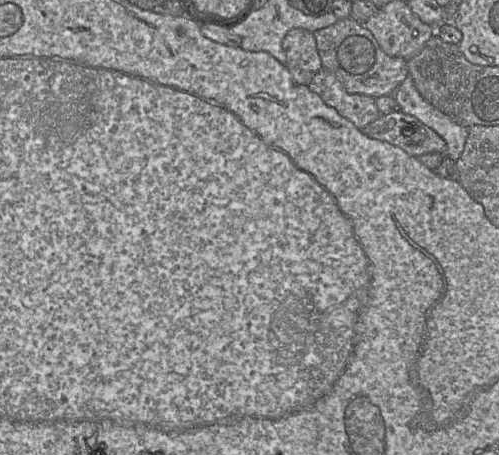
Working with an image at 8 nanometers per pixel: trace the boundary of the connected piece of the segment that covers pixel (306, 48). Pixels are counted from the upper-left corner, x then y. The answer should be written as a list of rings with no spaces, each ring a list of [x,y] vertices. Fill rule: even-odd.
[[[304,28],[291,29],[285,35],[282,47],[286,54],[286,67],[294,81],[308,86],[322,69],[314,34]]]

